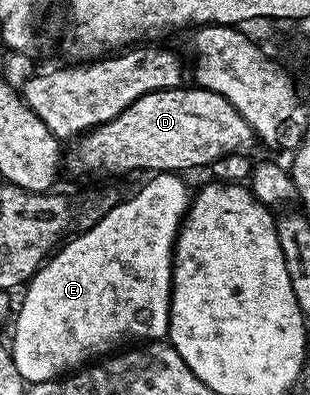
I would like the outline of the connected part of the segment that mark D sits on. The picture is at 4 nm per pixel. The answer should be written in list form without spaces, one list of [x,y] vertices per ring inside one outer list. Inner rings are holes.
[[[180,88],[153,91],[135,100],[130,107],[110,122],[103,123],[81,134],[72,143],[73,147],[63,154],[63,166],[75,177],[84,174],[129,174],[132,170],[148,172],[186,172],[196,166],[212,167],[215,160],[228,154],[252,151],[255,135],[247,120],[223,96],[200,88]]]

